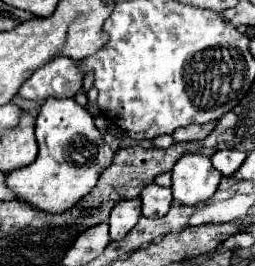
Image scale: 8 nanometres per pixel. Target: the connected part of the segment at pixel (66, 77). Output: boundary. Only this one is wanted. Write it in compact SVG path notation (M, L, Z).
M54 58L46 66L38 68L20 88L20 96L28 100L46 98L74 98L82 88L84 72L72 58Z

